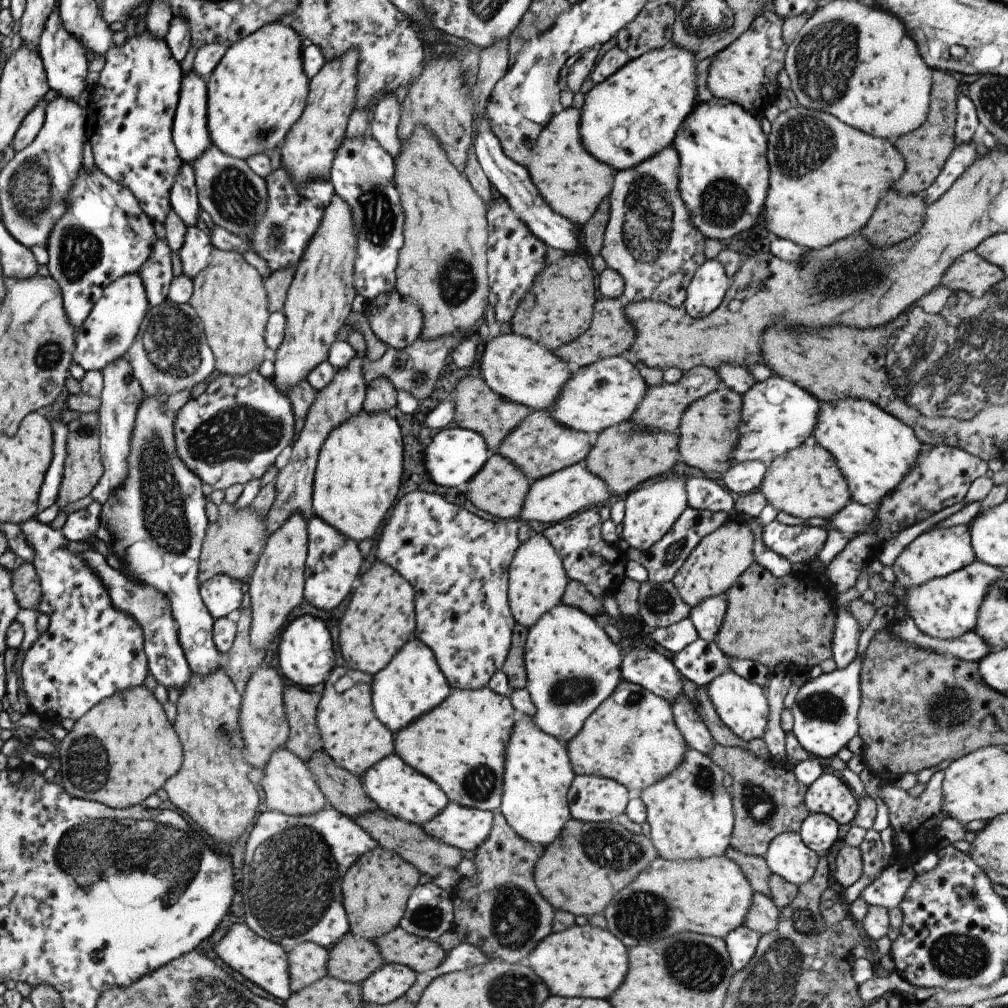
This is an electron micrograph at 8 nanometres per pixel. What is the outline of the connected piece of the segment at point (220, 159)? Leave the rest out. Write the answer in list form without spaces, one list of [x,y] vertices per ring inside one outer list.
[[[213,145],[209,146],[209,148],[193,162],[192,167],[198,204],[204,212],[207,212],[212,223],[215,226],[219,226],[219,228],[224,228],[231,234],[245,234],[247,238],[250,238],[253,228],[255,228],[256,224],[261,220],[266,209],[267,195],[264,179],[257,176],[243,159],[231,158],[231,156],[219,152]]]

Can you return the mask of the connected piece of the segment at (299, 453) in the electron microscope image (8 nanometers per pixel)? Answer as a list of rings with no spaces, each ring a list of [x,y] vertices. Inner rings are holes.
[[[363,355],[355,356],[347,362],[345,366],[335,369],[331,380],[321,390],[315,391],[312,403],[308,406],[305,420],[300,428],[297,437],[287,448],[290,457],[278,470],[273,479],[275,496],[271,503],[271,508],[264,516],[264,529],[266,534],[275,532],[275,529],[283,524],[289,516],[297,511],[306,518],[306,521],[314,516],[312,512],[312,490],[314,479],[314,468],[316,465],[318,448],[323,439],[338,424],[358,414],[359,411],[372,412],[391,412],[396,406],[396,390],[384,376],[375,377],[368,384],[364,381],[362,362]]]

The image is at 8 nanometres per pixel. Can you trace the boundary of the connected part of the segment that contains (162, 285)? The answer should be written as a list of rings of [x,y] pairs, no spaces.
[[[157,239],[153,250],[136,272],[143,283],[149,307],[160,305],[167,298],[172,279],[169,247],[164,240]]]

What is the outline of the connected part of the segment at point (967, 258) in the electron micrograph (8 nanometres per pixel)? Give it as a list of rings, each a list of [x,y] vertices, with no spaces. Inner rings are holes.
[[[974,250],[958,256],[942,274],[939,285],[951,291],[963,291],[972,297],[987,292],[1004,274],[998,266],[983,260]]]

